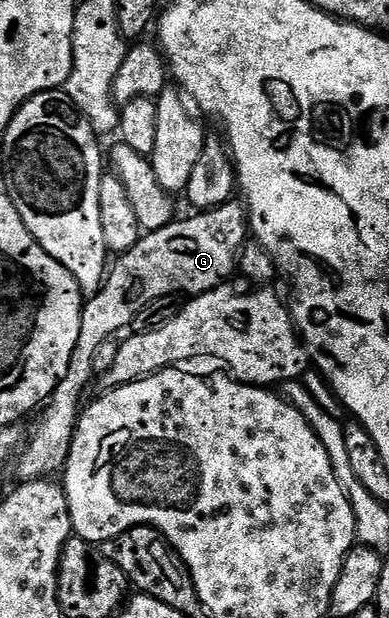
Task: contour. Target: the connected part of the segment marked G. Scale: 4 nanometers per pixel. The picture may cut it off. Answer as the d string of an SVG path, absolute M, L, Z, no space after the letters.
M238 202L222 203L212 211L191 213L188 219L179 217L161 229L146 232L139 243L133 245L133 249L122 252L116 258L119 260L110 264L99 292L84 302L81 333L77 337L73 357L69 357L69 369L65 369L65 377L38 412L39 420L31 435L29 431L18 452L20 480L55 477L55 474L58 476L66 468L75 427L79 423L81 404L84 402L83 394L91 379L96 378L93 353L97 353L101 341L118 336L118 331L126 332L137 313L141 313L153 301L170 295L204 295L207 291L224 286L230 280L227 278L236 274L239 258L237 249L249 239L247 208Z

